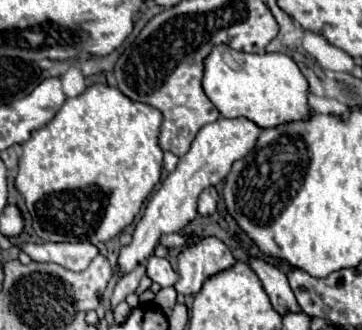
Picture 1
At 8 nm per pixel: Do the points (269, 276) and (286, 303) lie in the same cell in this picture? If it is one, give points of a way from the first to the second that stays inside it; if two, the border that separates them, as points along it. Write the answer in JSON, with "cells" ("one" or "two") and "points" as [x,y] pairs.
{"cells":"one","points":[[287,302]]}

